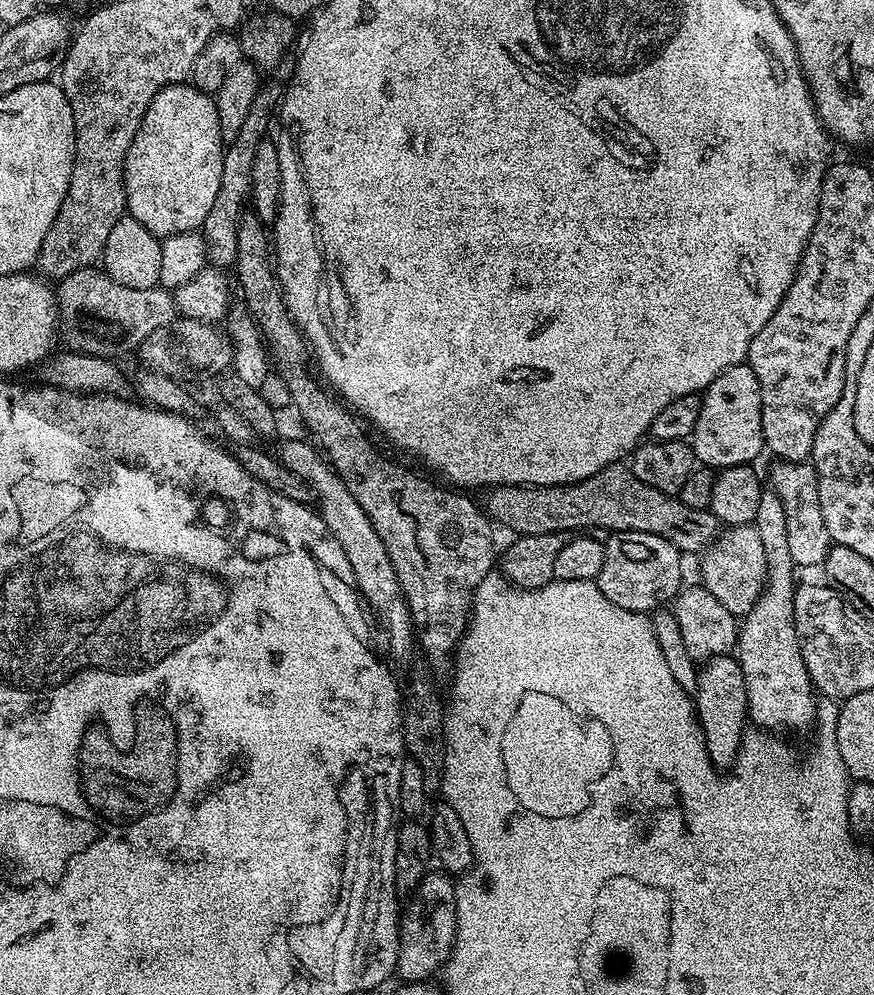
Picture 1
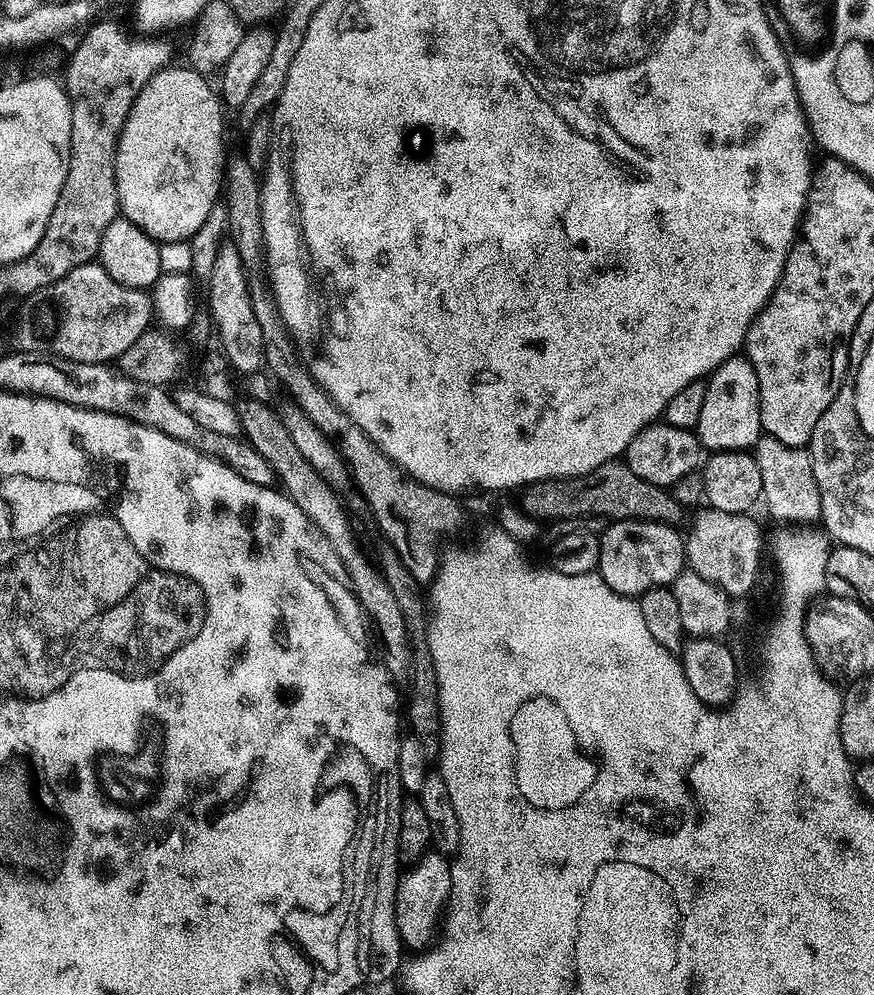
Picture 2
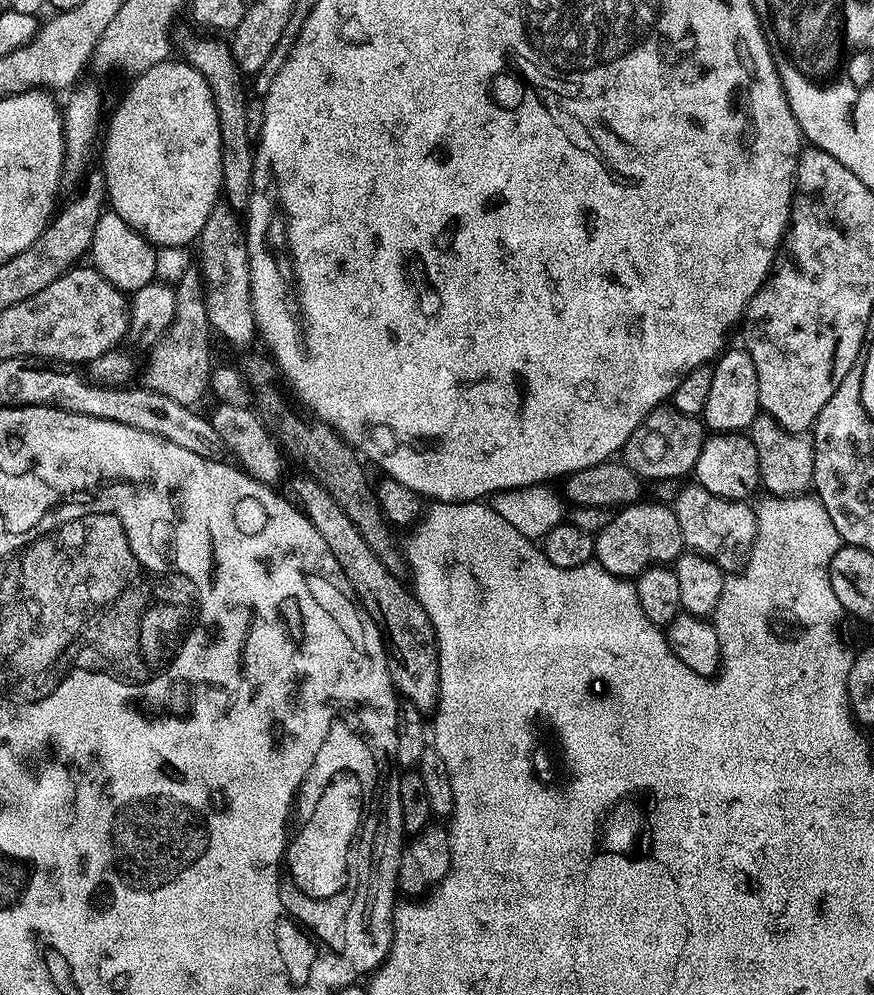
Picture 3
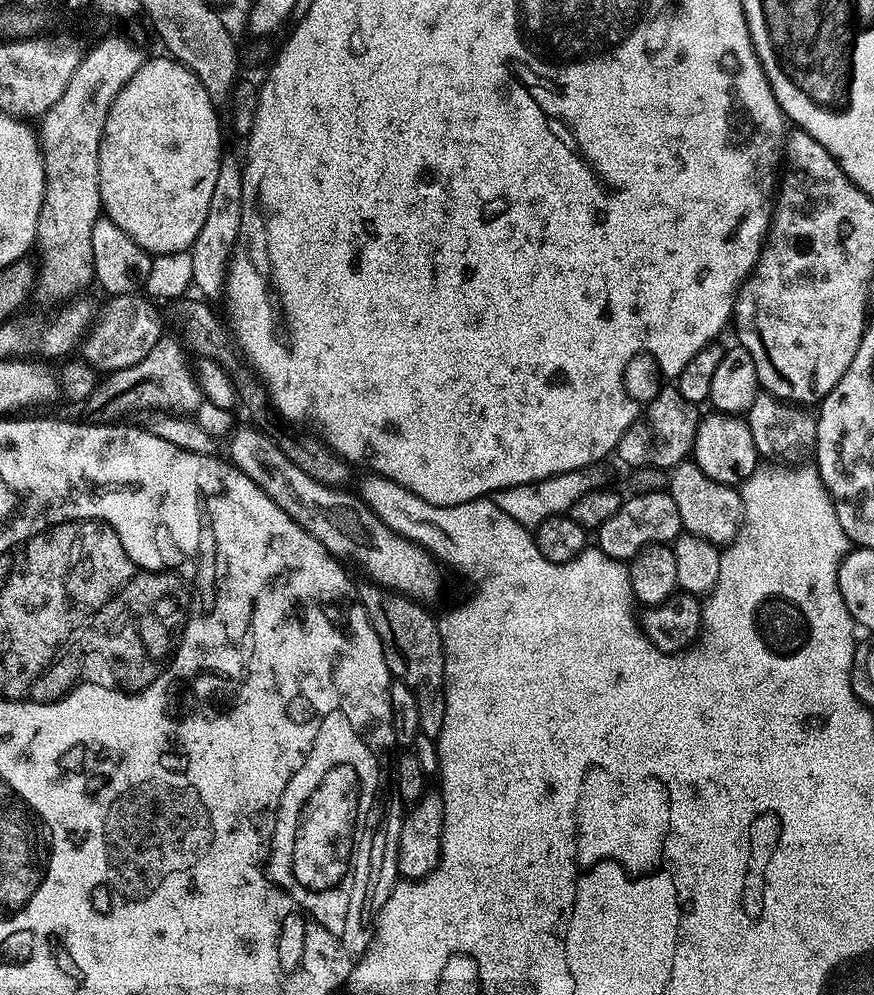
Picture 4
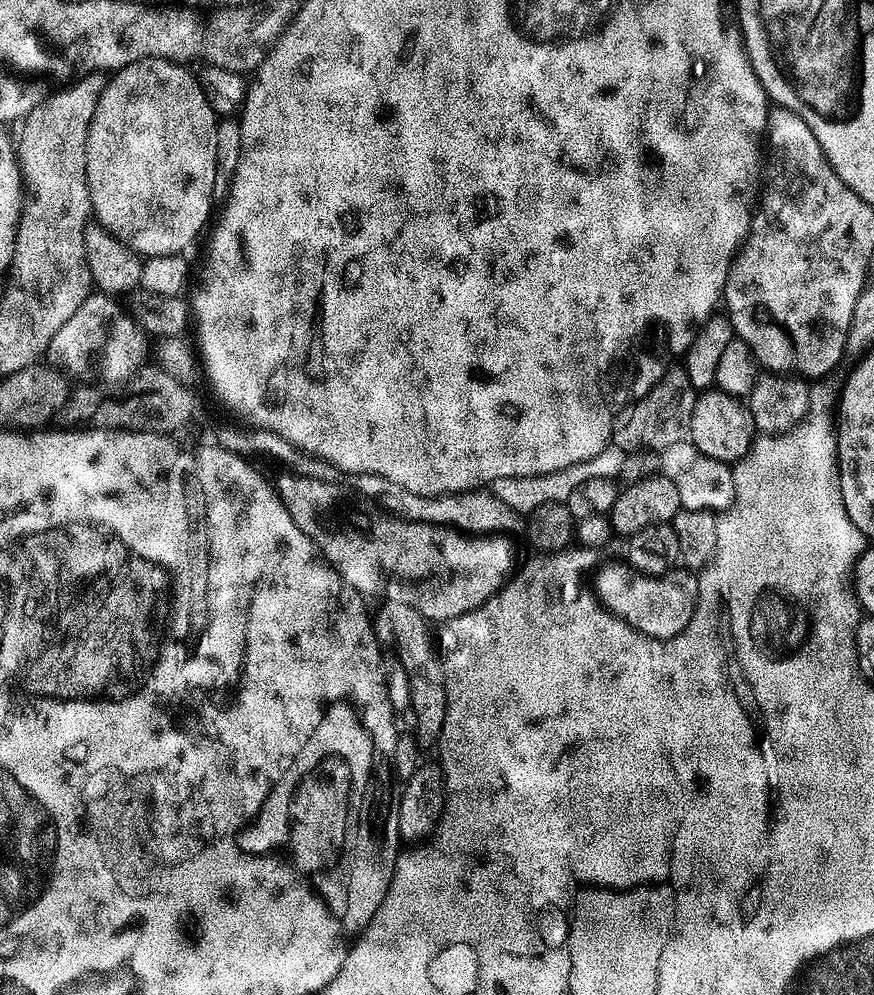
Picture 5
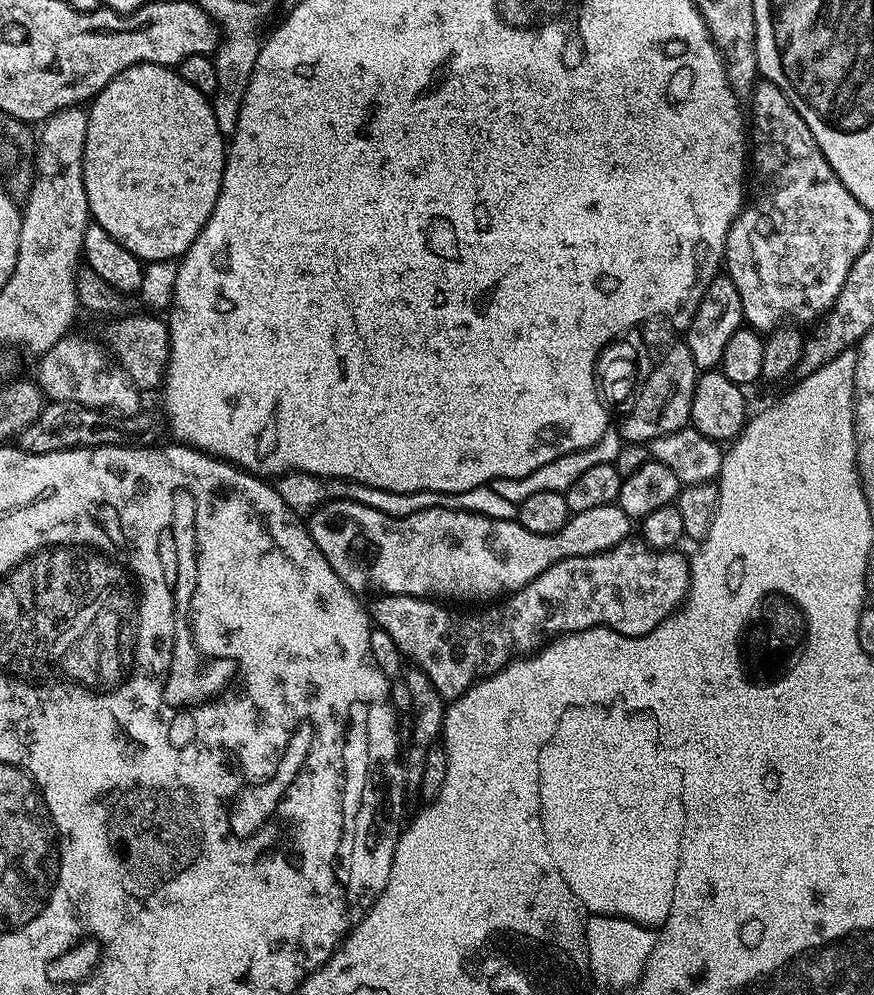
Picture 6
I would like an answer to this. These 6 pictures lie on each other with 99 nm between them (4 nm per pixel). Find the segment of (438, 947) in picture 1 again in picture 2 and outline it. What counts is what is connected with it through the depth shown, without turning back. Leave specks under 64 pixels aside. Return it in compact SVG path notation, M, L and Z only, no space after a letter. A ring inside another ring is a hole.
M428 850L409 867L408 873L396 882L396 929L401 945L405 949L424 950L433 943L435 932L446 912L449 896L452 894L452 866L449 857L437 850Z

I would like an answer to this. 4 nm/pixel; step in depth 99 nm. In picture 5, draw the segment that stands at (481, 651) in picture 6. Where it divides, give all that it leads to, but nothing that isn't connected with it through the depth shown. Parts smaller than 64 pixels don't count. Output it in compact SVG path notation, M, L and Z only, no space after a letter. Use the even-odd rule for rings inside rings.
M627 562L621 564L601 563L595 569L595 599L623 624L629 624L635 632L653 636L659 640L674 638L694 618L698 602L697 573L676 566L660 576L650 576L633 568Z

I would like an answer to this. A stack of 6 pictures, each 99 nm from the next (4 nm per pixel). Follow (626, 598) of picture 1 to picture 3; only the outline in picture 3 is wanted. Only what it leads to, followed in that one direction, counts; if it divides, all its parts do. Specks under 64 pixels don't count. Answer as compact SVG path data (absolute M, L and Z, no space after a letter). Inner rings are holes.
M637 502L619 509L610 524L594 536L595 563L610 570L610 574L636 578L653 565L671 565L685 551L675 507L659 502L644 503Z

